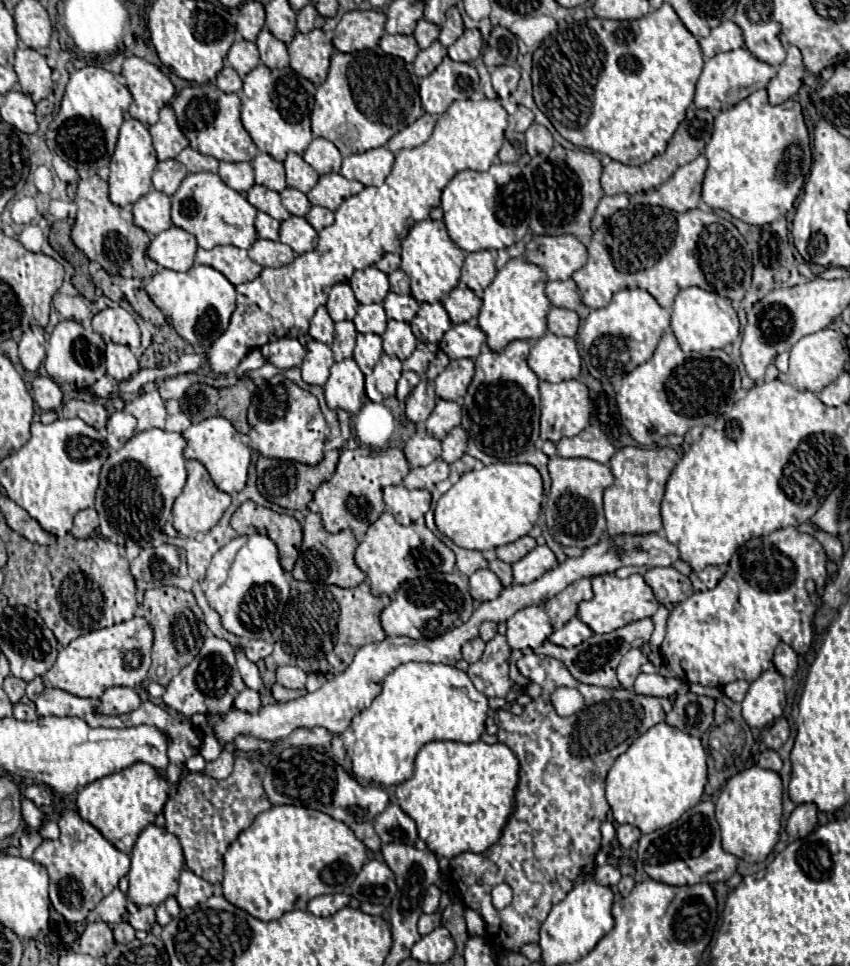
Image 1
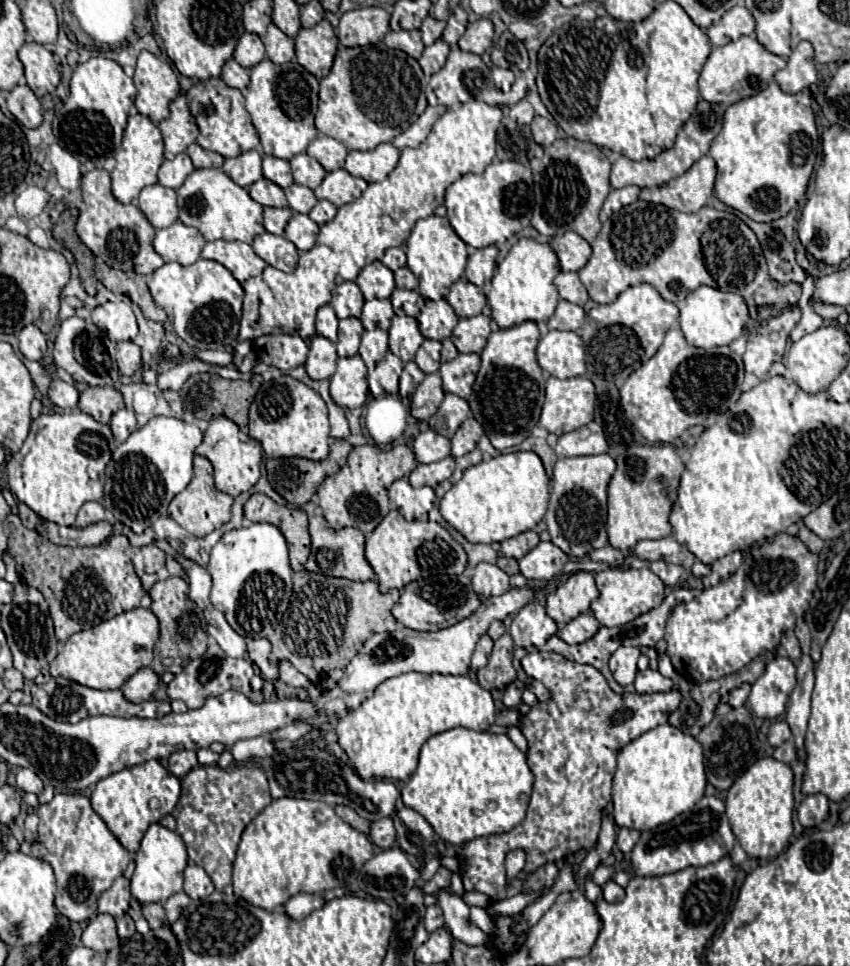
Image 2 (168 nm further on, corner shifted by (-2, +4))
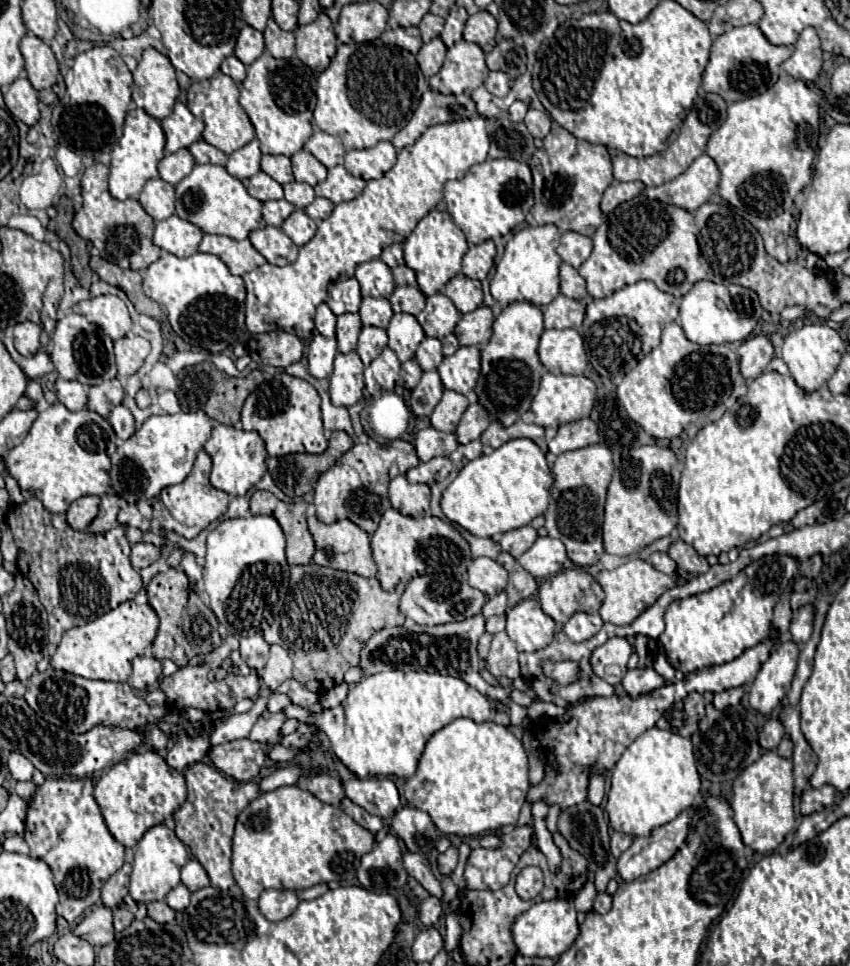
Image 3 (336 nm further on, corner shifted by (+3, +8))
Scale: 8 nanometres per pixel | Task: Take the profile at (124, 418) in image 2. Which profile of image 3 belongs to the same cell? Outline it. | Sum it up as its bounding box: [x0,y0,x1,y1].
[109,406,135,440]

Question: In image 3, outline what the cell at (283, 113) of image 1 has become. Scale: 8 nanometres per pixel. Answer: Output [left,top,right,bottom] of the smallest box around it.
[239,52,313,156]

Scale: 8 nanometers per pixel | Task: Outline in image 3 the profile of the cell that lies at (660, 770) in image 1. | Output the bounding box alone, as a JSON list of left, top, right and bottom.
[607,728,701,836]

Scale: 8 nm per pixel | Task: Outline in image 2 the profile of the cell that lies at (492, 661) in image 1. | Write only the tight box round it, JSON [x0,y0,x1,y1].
[478,634,516,690]

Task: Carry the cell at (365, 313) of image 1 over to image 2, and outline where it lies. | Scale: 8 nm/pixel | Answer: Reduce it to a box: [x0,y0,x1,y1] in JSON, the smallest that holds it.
[360,300,394,330]

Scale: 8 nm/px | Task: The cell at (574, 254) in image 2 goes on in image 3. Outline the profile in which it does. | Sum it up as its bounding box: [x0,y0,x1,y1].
[557,232,591,268]

